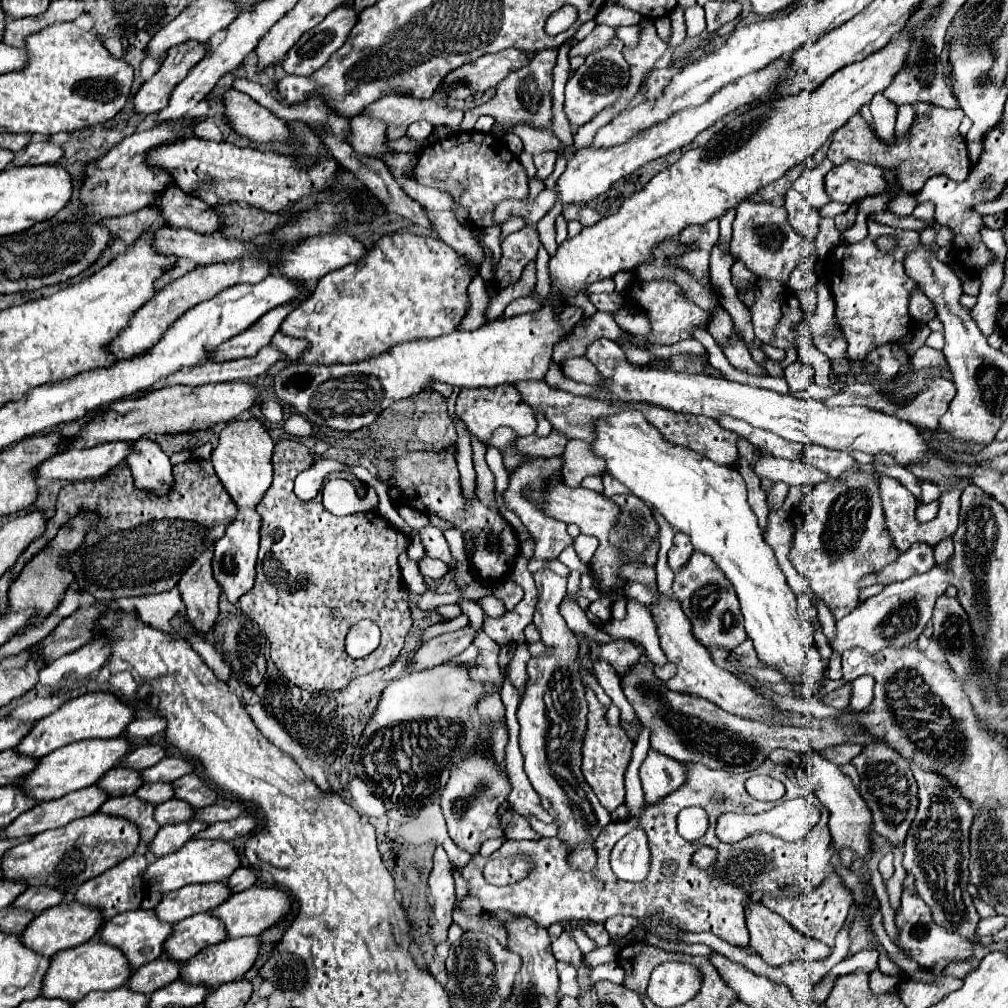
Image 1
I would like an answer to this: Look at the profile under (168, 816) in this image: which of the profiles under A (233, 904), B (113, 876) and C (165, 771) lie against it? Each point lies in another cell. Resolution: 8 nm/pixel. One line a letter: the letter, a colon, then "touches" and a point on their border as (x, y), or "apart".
A: apart
B: apart
C: apart

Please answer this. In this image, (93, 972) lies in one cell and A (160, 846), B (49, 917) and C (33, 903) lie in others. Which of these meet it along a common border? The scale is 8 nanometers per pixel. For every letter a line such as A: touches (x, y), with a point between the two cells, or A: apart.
A: apart
B: touches (73, 946)
C: apart

